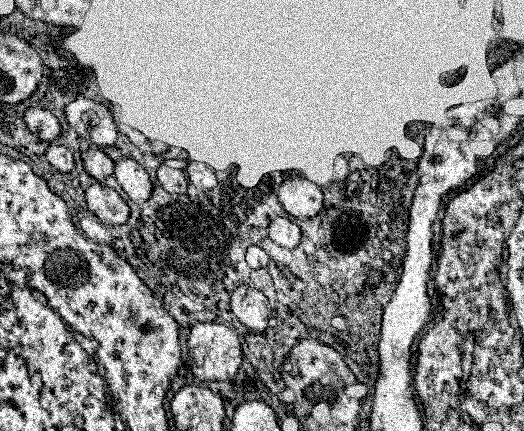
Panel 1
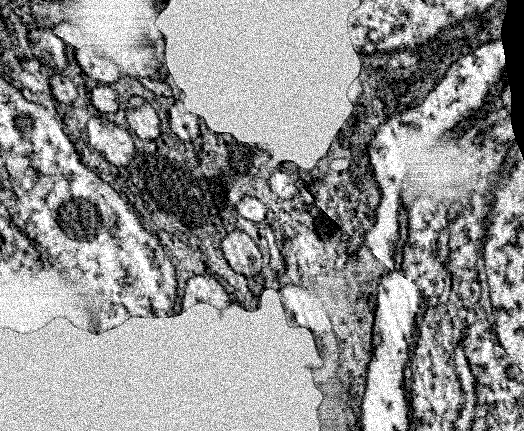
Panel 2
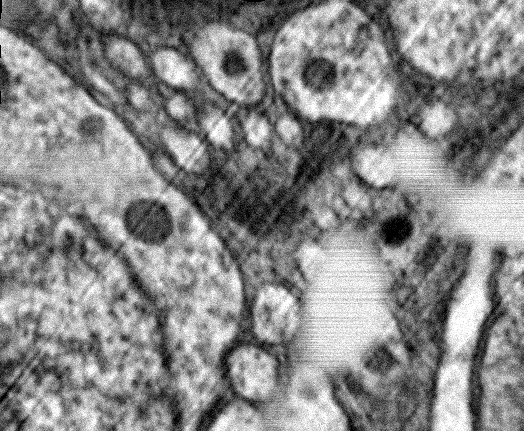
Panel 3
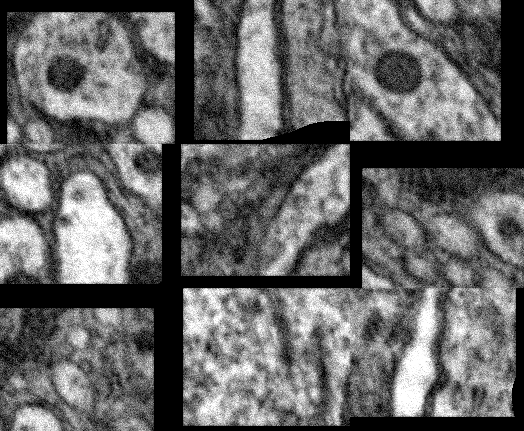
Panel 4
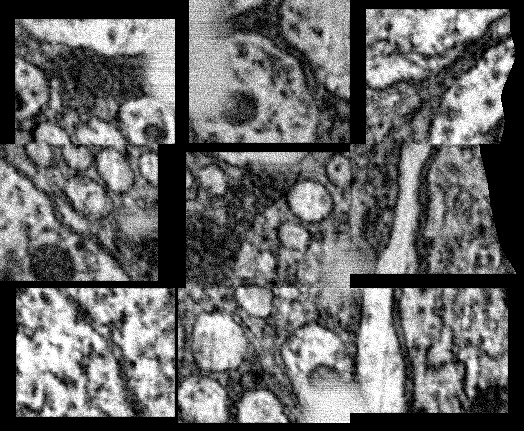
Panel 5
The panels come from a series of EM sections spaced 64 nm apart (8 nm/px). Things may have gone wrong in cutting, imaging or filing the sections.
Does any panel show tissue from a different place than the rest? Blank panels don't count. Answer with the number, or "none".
none

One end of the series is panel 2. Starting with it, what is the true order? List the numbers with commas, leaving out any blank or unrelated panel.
2, 3, 4, 5, 1

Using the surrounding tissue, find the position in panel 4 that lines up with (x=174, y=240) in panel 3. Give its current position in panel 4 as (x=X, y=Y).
(x=425, y=90)

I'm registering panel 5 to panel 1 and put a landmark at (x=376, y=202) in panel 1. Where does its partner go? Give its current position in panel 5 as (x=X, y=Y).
(x=370, y=151)

